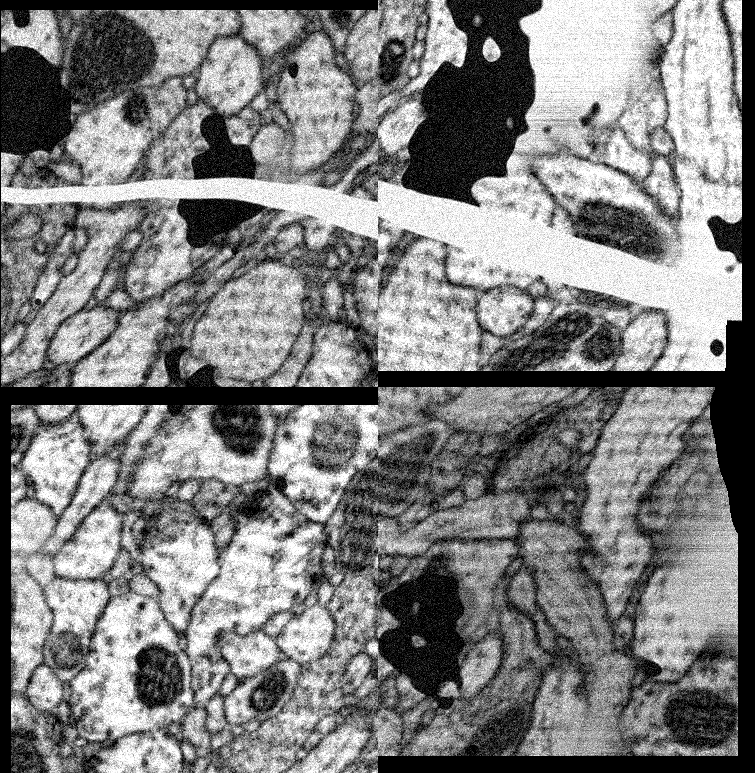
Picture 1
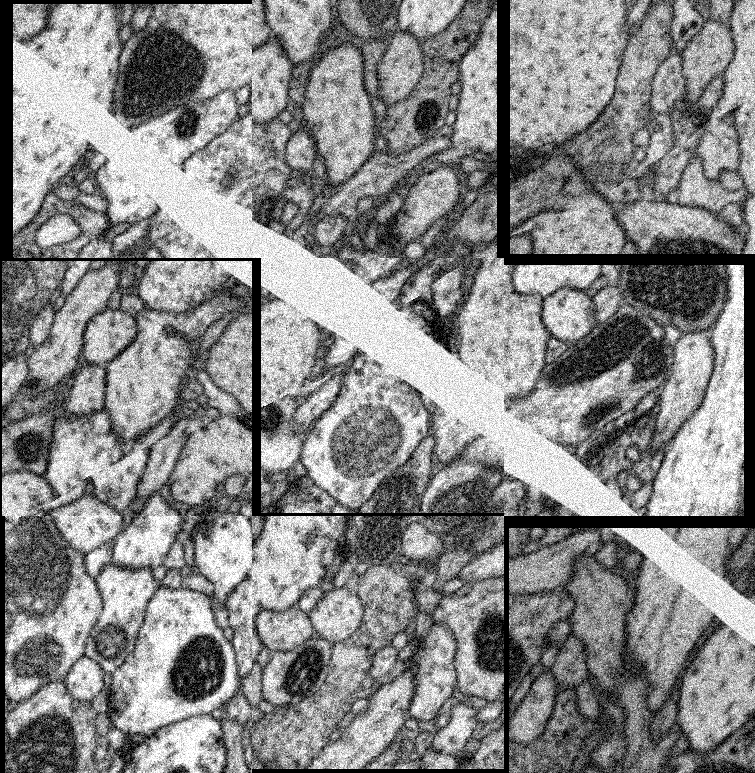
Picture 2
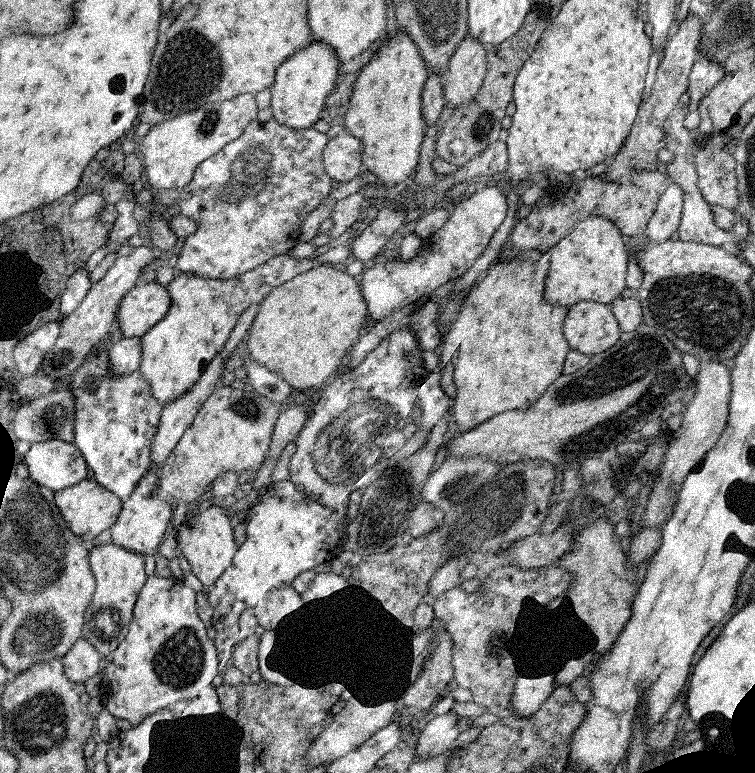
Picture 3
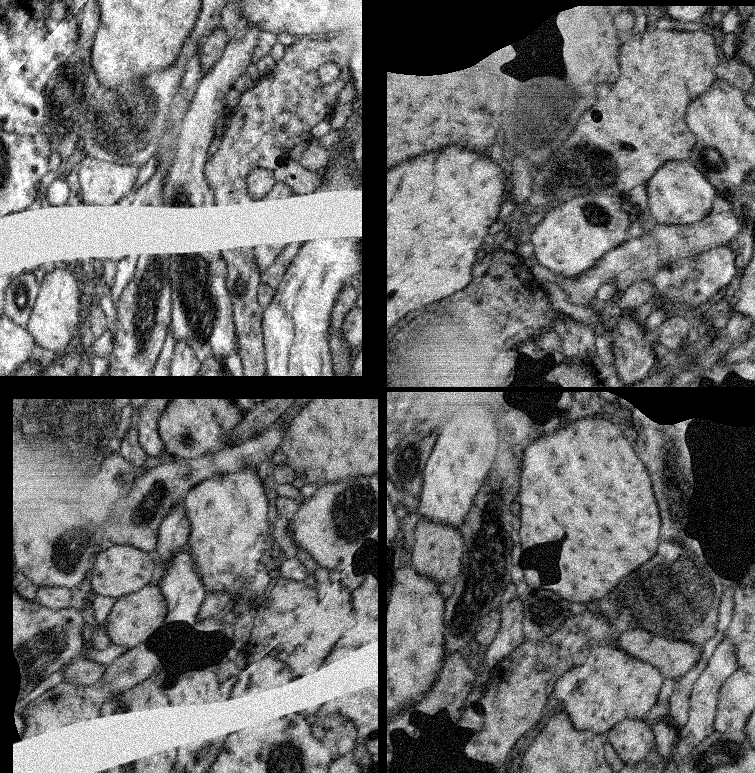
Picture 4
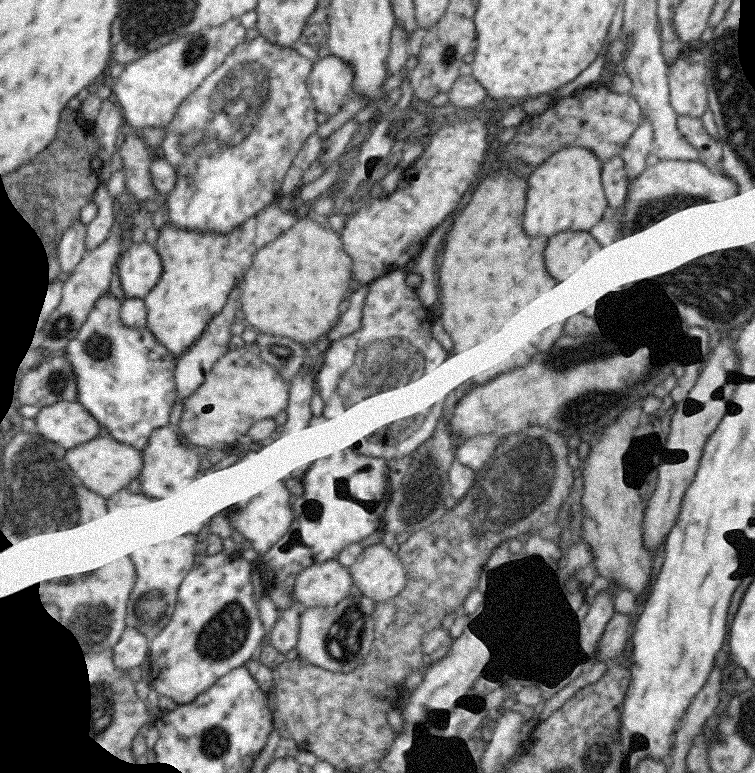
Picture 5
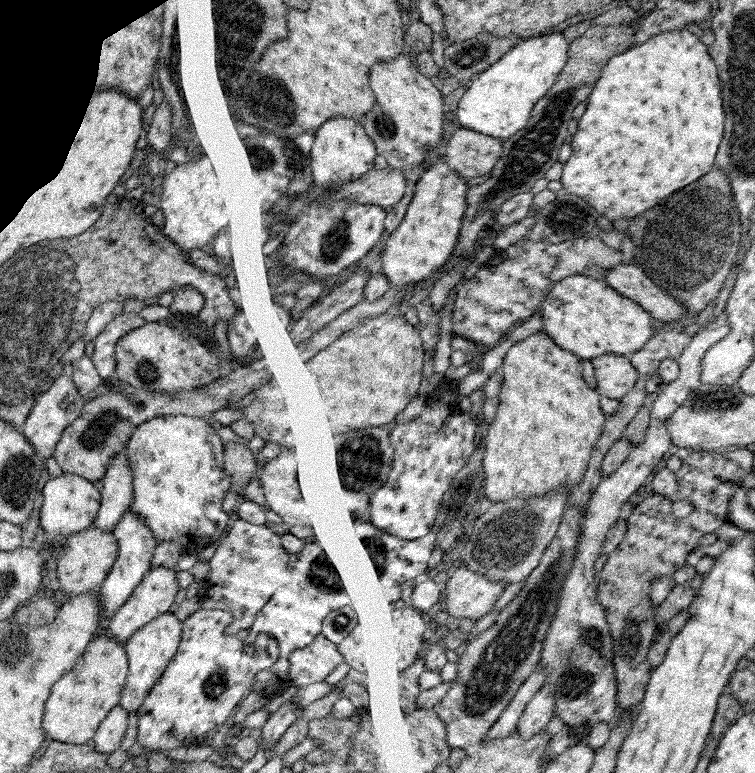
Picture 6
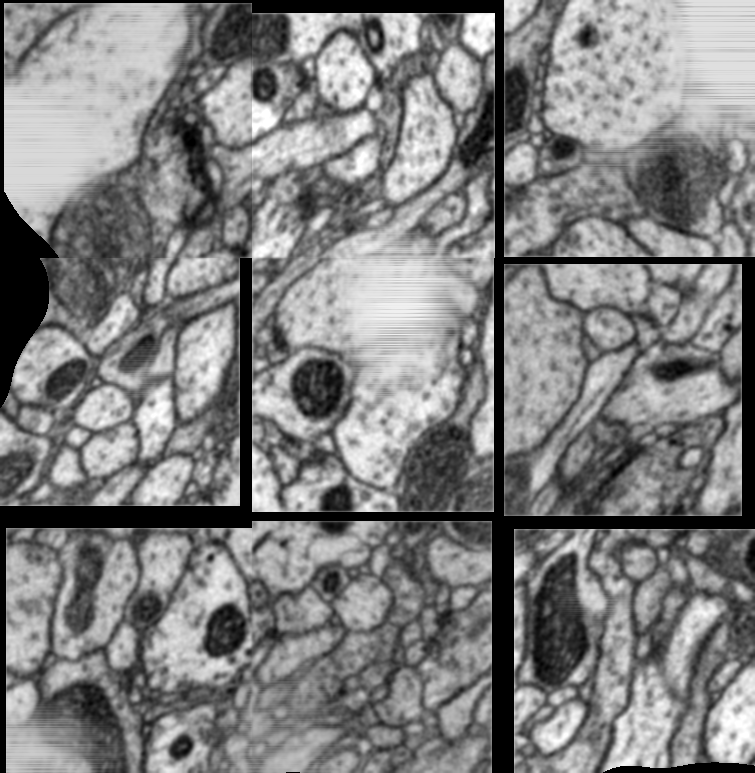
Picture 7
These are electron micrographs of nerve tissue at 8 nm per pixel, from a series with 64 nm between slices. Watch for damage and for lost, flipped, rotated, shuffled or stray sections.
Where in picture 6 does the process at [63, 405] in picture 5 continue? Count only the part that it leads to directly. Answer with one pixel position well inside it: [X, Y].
[70, 503]

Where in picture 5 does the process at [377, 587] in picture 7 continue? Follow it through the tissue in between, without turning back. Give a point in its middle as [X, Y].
[377, 573]

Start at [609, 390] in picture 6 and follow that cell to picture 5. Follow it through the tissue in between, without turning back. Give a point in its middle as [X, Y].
[573, 257]

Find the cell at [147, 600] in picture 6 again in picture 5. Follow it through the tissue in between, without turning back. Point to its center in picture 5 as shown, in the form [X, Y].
[171, 462]

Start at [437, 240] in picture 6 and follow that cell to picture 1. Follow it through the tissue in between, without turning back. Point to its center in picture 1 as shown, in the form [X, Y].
[318, 96]

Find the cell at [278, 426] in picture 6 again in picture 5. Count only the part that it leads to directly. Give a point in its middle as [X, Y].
[291, 294]

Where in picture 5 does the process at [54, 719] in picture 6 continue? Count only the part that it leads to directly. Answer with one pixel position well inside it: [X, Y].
[91, 579]

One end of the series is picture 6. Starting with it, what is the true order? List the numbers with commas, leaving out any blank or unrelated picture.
6, 4, 7, 1, 2, 3, 5

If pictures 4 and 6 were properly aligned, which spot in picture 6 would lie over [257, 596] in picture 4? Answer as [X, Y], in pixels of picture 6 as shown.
[212, 535]

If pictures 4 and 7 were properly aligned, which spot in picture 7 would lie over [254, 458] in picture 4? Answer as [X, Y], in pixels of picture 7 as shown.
[235, 315]

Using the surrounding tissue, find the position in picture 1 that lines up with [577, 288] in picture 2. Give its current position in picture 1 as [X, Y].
[516, 282]

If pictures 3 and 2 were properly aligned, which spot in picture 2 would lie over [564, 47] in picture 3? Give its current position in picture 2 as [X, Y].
[526, 20]

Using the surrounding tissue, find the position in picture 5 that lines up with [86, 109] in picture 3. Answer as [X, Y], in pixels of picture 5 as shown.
[52, 61]

